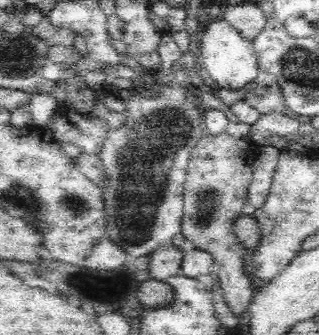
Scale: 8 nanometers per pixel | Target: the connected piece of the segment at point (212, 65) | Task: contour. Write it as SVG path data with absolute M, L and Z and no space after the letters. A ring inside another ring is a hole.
M225 19L202 26L199 36L200 61L208 74L223 89L239 89L246 83L254 81L257 72L257 58L252 50L252 43Z

